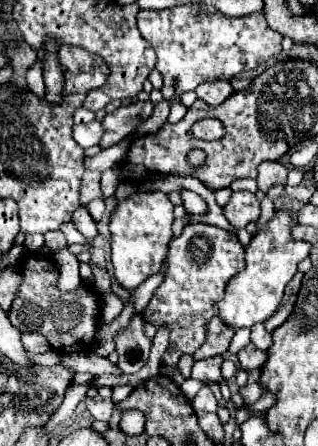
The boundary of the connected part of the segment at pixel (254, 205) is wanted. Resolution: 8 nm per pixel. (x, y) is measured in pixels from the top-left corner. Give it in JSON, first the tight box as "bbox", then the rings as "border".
{"bbox":[224,191,260,229],"border":[[[236,191],[232,193],[224,217],[236,229],[244,229],[248,223],[256,223],[260,217],[260,199],[250,191]]]}

